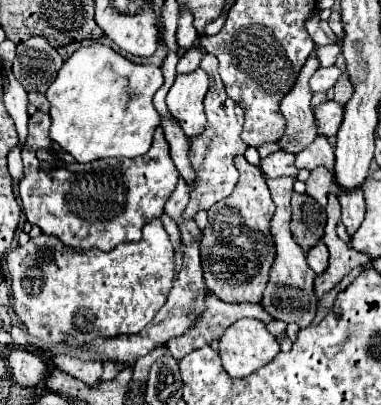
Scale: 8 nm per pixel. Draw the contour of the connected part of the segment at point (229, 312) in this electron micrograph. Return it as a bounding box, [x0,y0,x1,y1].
[168,293,272,359]

